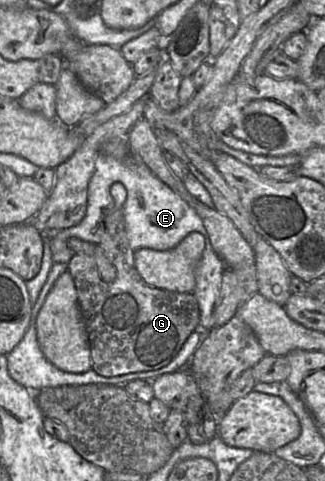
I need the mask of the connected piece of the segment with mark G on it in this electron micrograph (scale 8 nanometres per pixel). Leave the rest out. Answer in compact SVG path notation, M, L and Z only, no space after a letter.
M114 183L110 187L110 194L114 207L103 210L104 234L97 245L114 266L115 279L104 282L92 256L75 253L68 263L88 335L92 369L104 377L158 370L167 366L189 335L200 328L199 305L193 293L156 288L140 276L125 231L122 212L126 200L125 187L121 183Z

